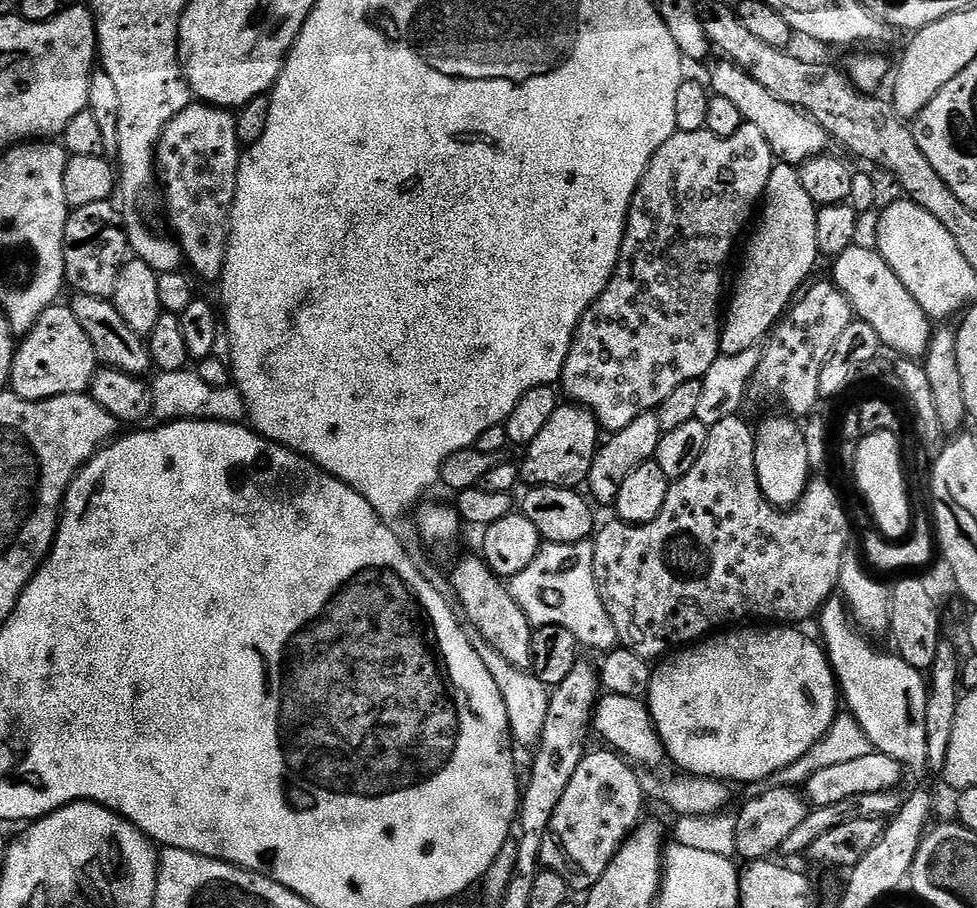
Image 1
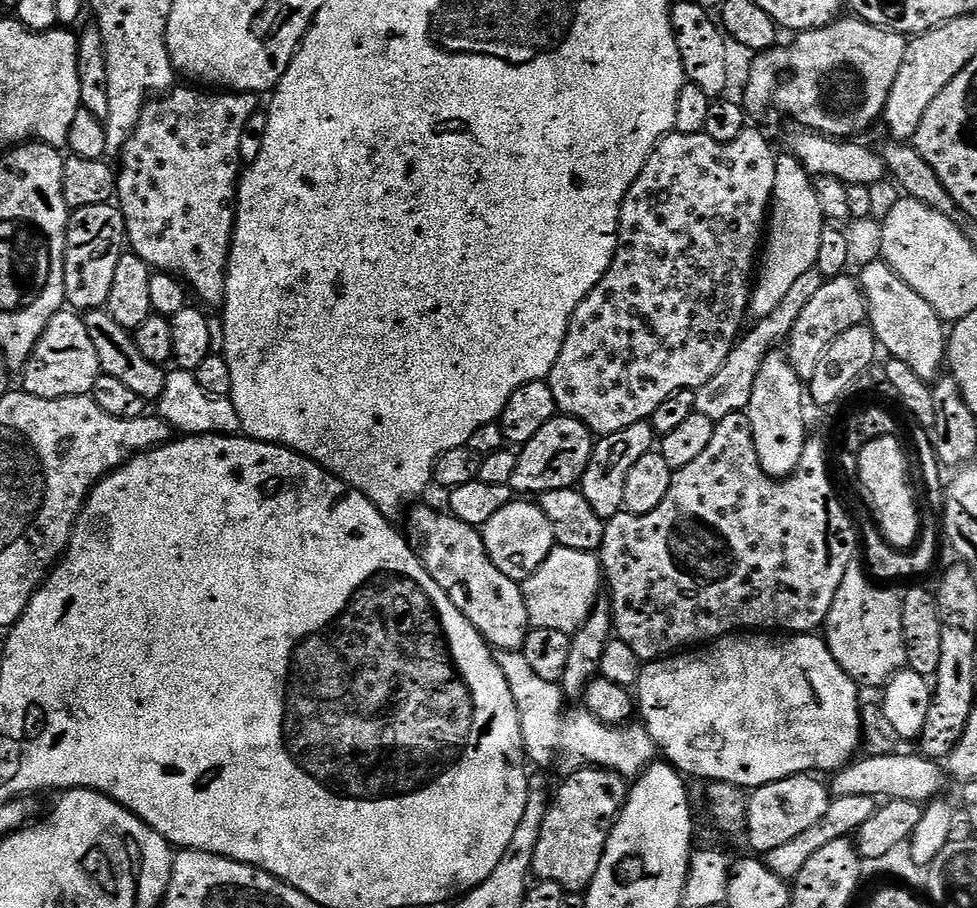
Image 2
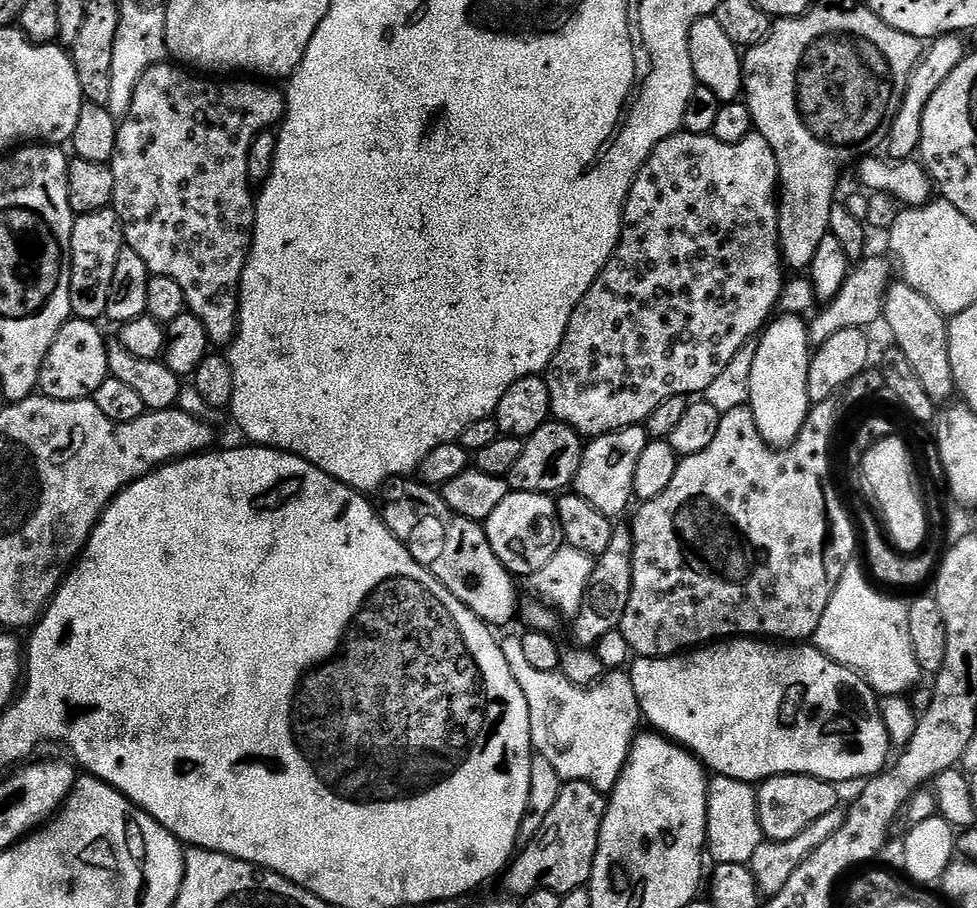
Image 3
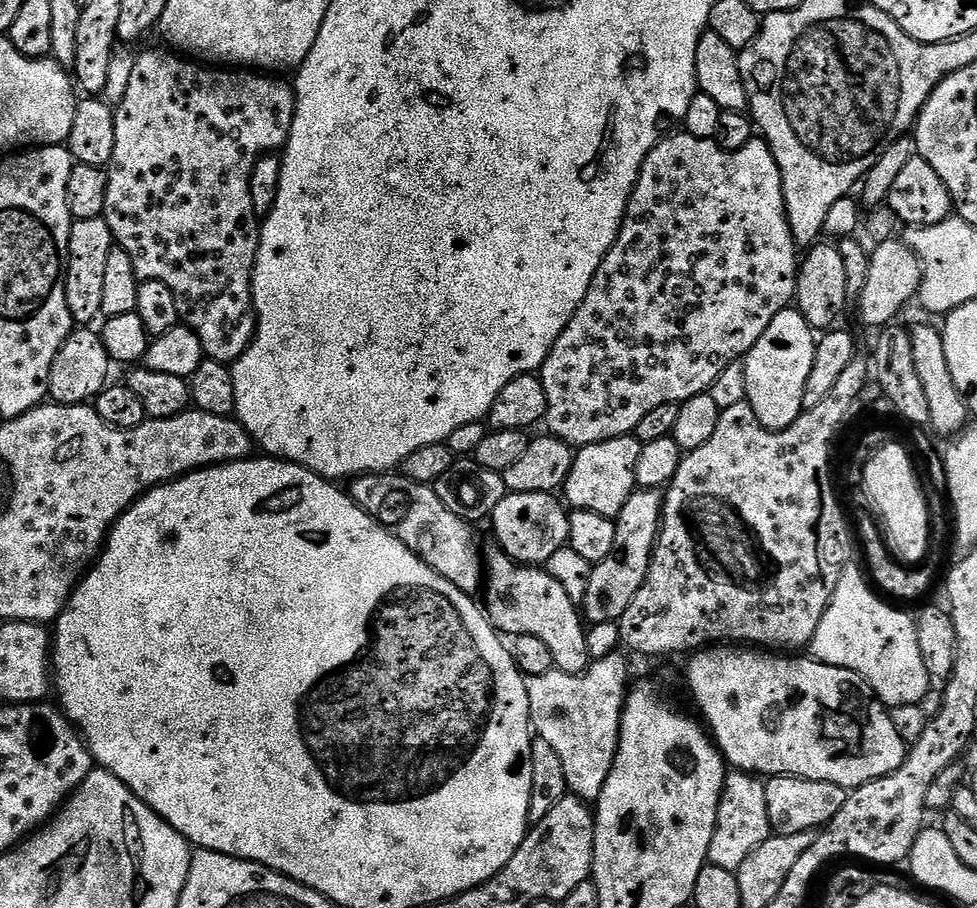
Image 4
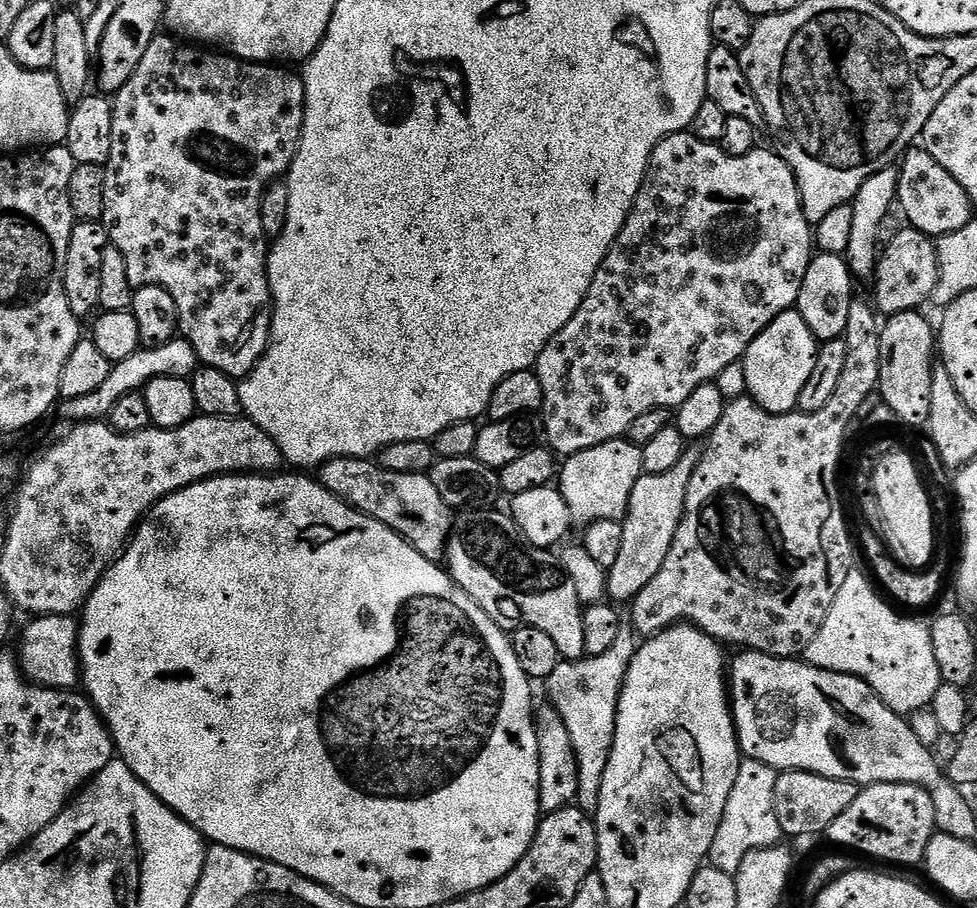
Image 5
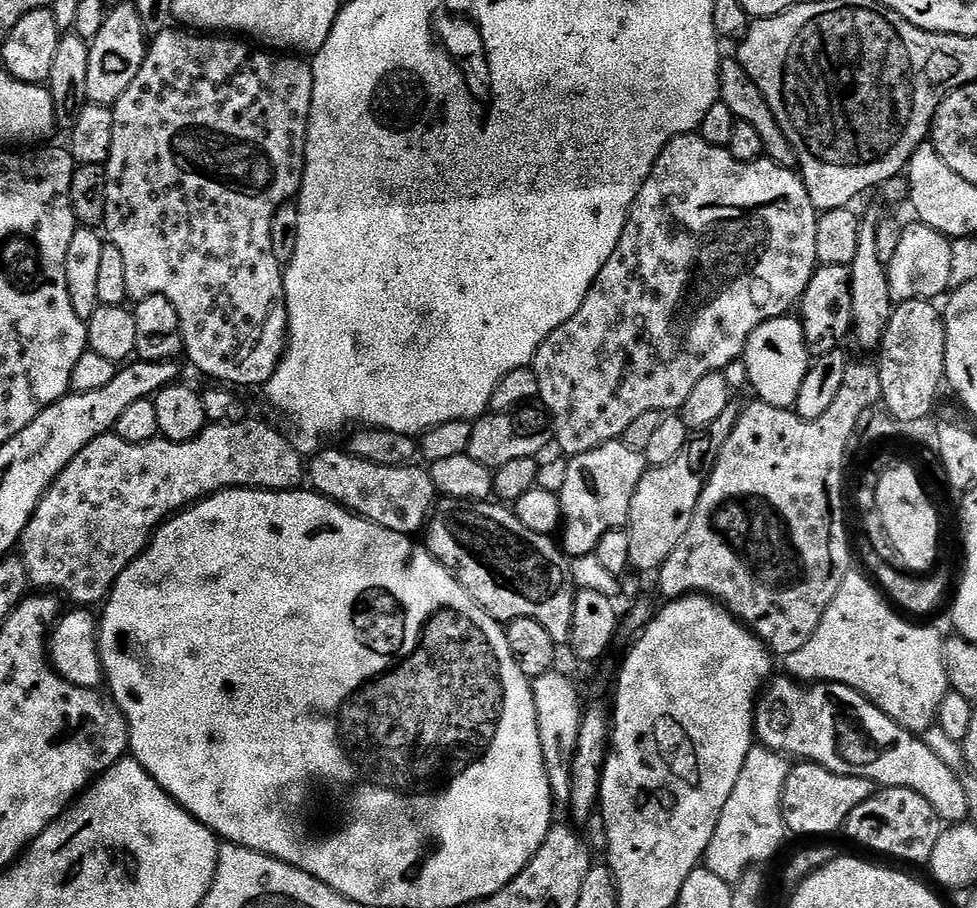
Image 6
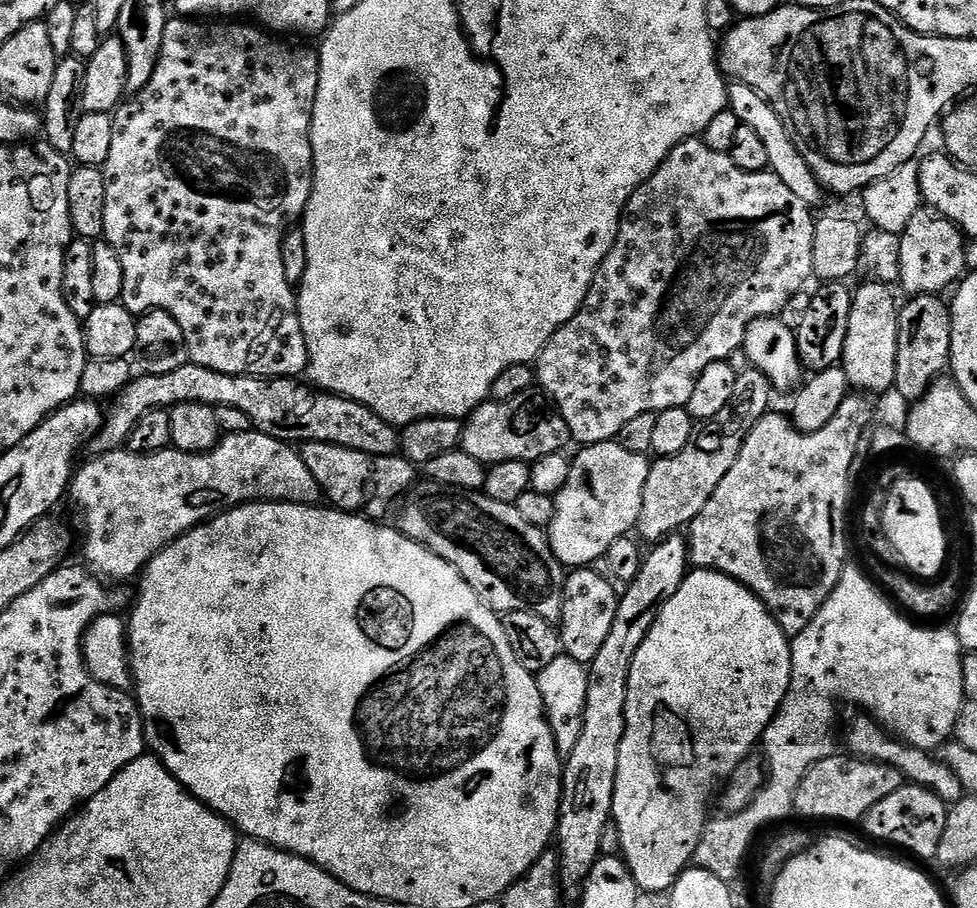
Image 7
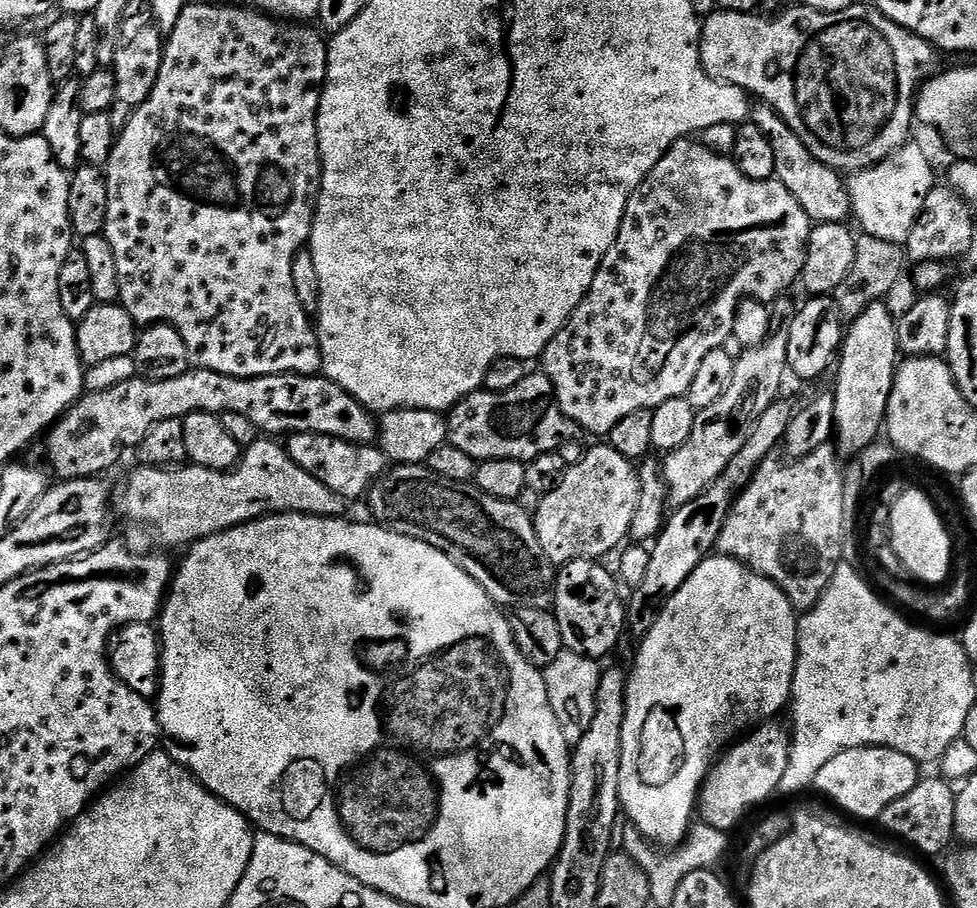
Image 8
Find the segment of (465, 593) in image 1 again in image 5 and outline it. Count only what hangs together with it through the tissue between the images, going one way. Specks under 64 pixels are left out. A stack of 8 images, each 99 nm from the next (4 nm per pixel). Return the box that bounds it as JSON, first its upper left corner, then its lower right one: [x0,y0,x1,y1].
[318,458,454,561]

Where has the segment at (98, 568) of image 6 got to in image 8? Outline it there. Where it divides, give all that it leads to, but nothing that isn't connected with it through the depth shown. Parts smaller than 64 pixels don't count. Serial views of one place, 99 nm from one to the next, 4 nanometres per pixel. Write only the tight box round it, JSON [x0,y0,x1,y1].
[120,438,346,548]

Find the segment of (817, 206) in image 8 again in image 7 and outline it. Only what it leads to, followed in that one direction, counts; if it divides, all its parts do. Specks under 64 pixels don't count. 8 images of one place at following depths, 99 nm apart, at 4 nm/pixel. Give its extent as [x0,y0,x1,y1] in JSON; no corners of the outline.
[728,82,826,206]

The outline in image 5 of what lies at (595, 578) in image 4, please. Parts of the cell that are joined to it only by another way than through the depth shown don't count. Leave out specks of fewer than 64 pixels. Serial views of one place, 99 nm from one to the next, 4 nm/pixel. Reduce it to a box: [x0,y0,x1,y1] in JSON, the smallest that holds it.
[607,447,702,605]

